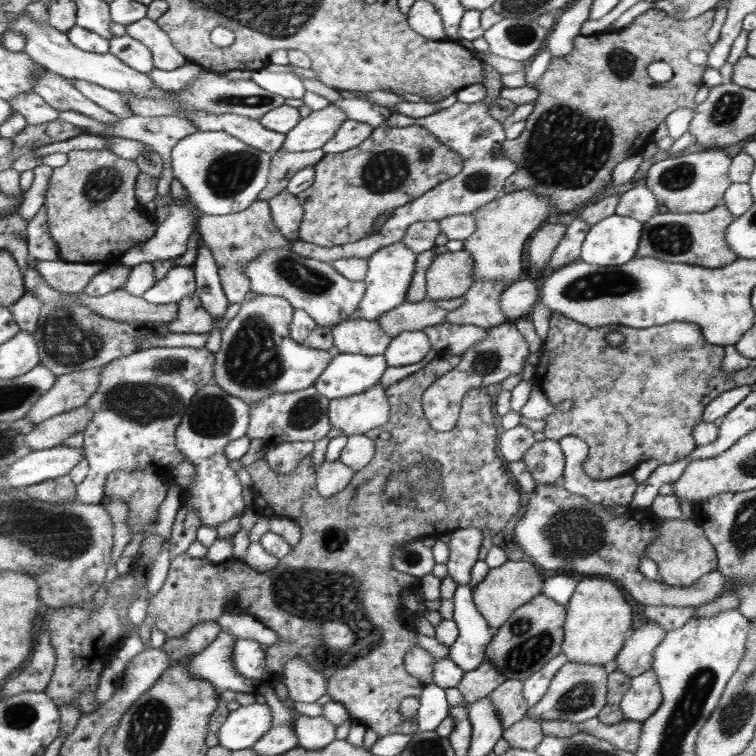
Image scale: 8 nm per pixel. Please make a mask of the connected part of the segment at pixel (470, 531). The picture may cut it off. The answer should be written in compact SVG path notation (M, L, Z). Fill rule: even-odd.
M470 526L450 532L447 563L436 563L432 575L443 579L450 575L458 585L469 585L472 566L479 560L479 550L483 544L482 530Z

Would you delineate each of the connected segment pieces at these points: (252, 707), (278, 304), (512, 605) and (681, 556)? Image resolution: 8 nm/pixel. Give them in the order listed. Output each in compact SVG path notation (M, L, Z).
M255 702L230 710L218 730L219 745L231 751L250 749L271 728L270 708Z
M258 294L254 299L244 300L236 316L221 330L222 342L220 350L214 354L212 382L224 393L236 396L247 403L260 400L264 396L297 392L314 386L318 376L326 370L326 365L332 359L335 350L316 350L316 348L308 348L302 343L294 342L289 333L294 311L295 308L282 296Z
M508 559L504 564L491 568L477 586L472 588L473 602L480 615L492 628L499 628L524 604L541 594L544 579L534 564Z
M692 518L689 520L662 519L658 523L658 539L646 545L645 556L656 562L660 580L670 587L691 586L702 575L717 568L714 545L706 538L702 526Z

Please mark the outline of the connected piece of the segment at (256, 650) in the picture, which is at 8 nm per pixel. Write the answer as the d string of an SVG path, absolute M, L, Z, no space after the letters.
M240 639L234 641L231 664L240 676L250 678L250 680L268 679L263 658L264 652L261 650L258 642Z

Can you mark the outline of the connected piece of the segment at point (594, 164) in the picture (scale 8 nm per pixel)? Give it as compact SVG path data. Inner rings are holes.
M650 8L646 10L644 14L640 14L634 19L634 22L628 26L628 28L616 29L612 31L603 31L602 33L594 33L590 36L578 35L574 38L574 50L568 54L568 56L560 56L553 58L547 66L547 70L537 80L534 88L538 91L536 99L537 106L534 108L530 117L524 122L525 128L523 132L518 136L518 139L514 140L507 139L502 145L502 151L508 160L514 160L516 165L516 171L511 175L504 184L503 191L505 194L521 191L531 191L536 196L544 196L550 200L550 204L554 209L554 213L572 212L576 206L584 204L586 200L590 200L594 193L602 191L605 187L611 185L611 175L615 166L629 158L630 156L640 155L643 149L651 142L655 130L659 124L662 124L664 120L678 108L690 108L694 110L697 106L695 104L694 97L699 91L699 88L703 85L702 74L704 73L706 66L696 65L690 62L688 54L692 50L704 50L710 52L712 45L707 41L708 29L712 26L715 15L715 9L708 10L696 18L690 18L690 20L674 20L670 18L664 10L656 10ZM658 60L668 62L673 69L673 77L671 80L664 84L658 83L652 79L647 72L648 64L651 62L658 62Z

